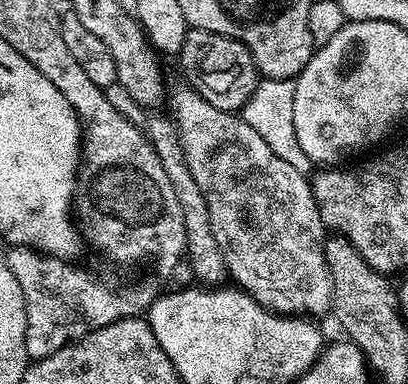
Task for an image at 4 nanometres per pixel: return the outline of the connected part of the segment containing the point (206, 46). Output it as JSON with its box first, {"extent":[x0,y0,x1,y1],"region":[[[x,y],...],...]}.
{"extent":[178,29,258,112],"region":[[[189,29],[178,55],[184,69],[187,85],[201,94],[214,108],[229,112],[240,112],[255,92],[258,71],[252,53],[238,40],[215,34],[209,30]]]}

